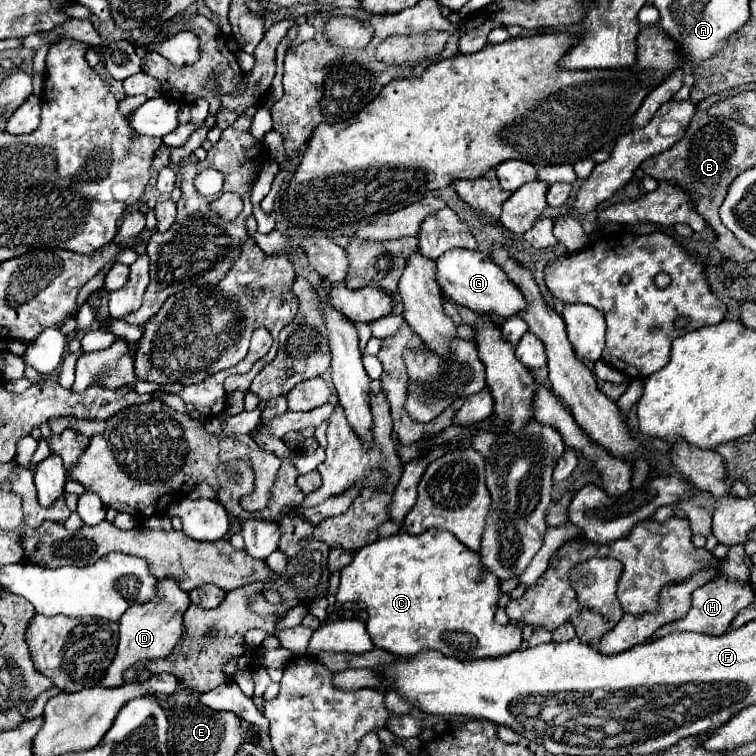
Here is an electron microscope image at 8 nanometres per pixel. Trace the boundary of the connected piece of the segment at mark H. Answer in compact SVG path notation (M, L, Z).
M716 577L714 581L698 587L692 593L692 605L690 605L690 611L686 613L686 617L664 625L650 639L656 641L660 637L666 637L672 631L696 631L696 633L704 633L704 635L722 635L728 631L732 619L752 601L754 601L754 595L752 595L748 581L746 583L730 583L730 581L722 581L722 577Z

